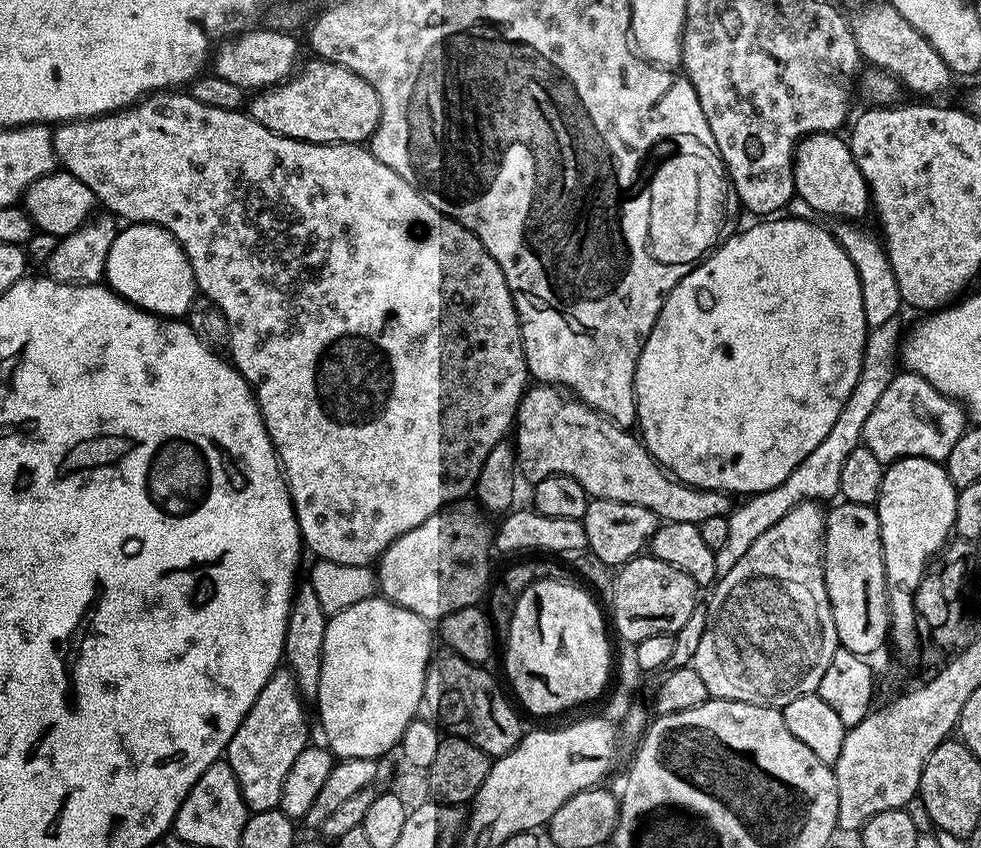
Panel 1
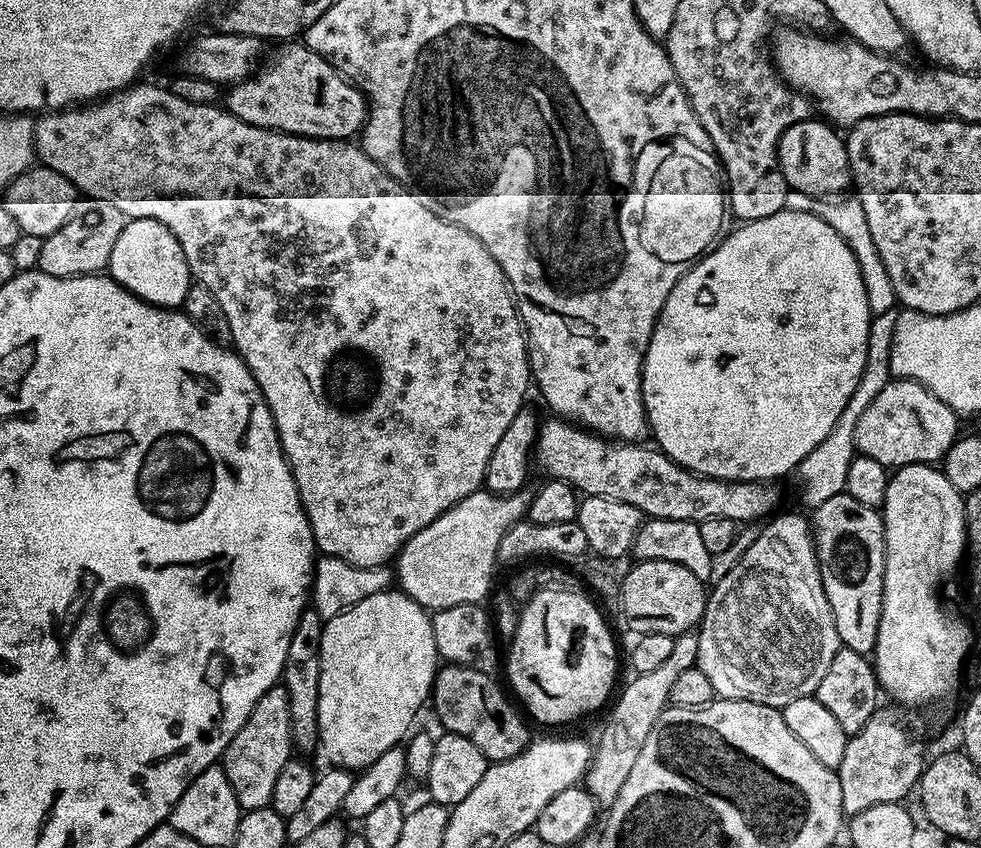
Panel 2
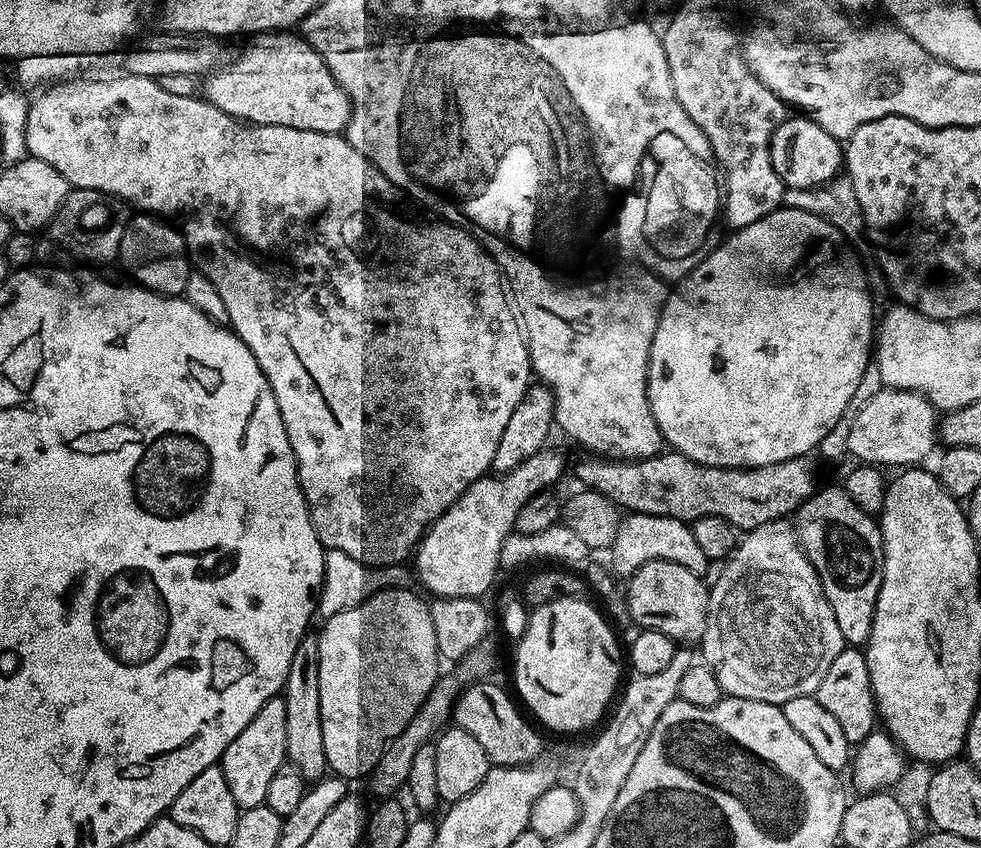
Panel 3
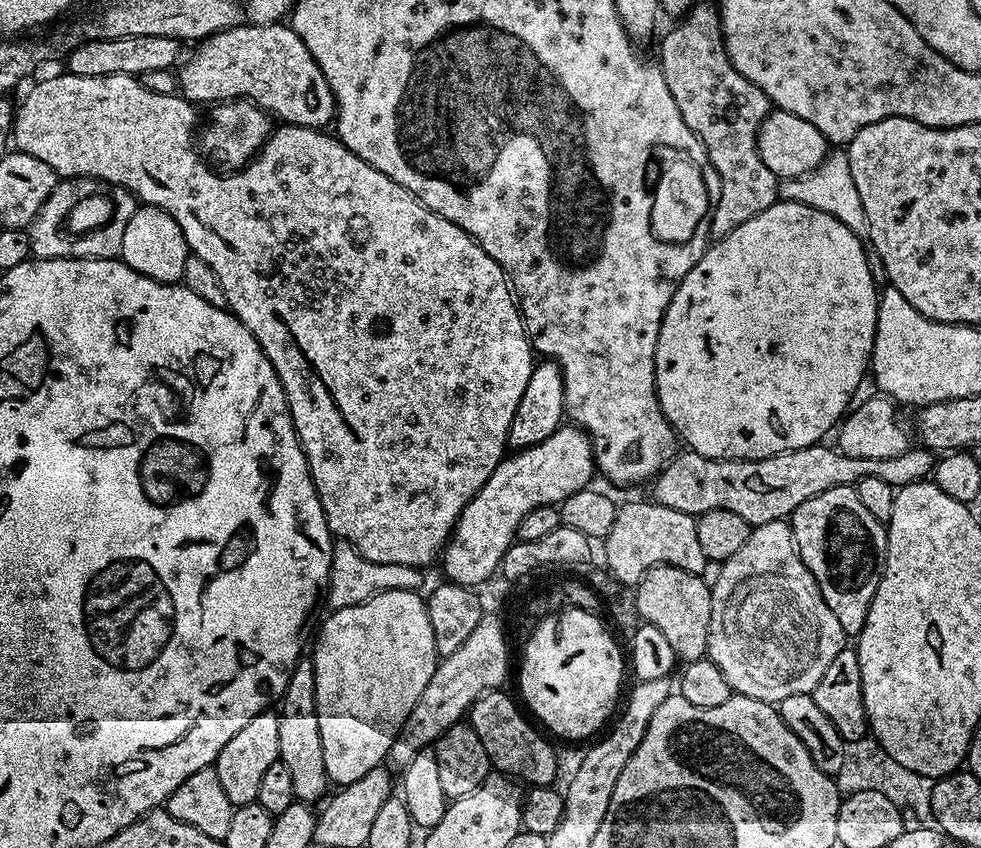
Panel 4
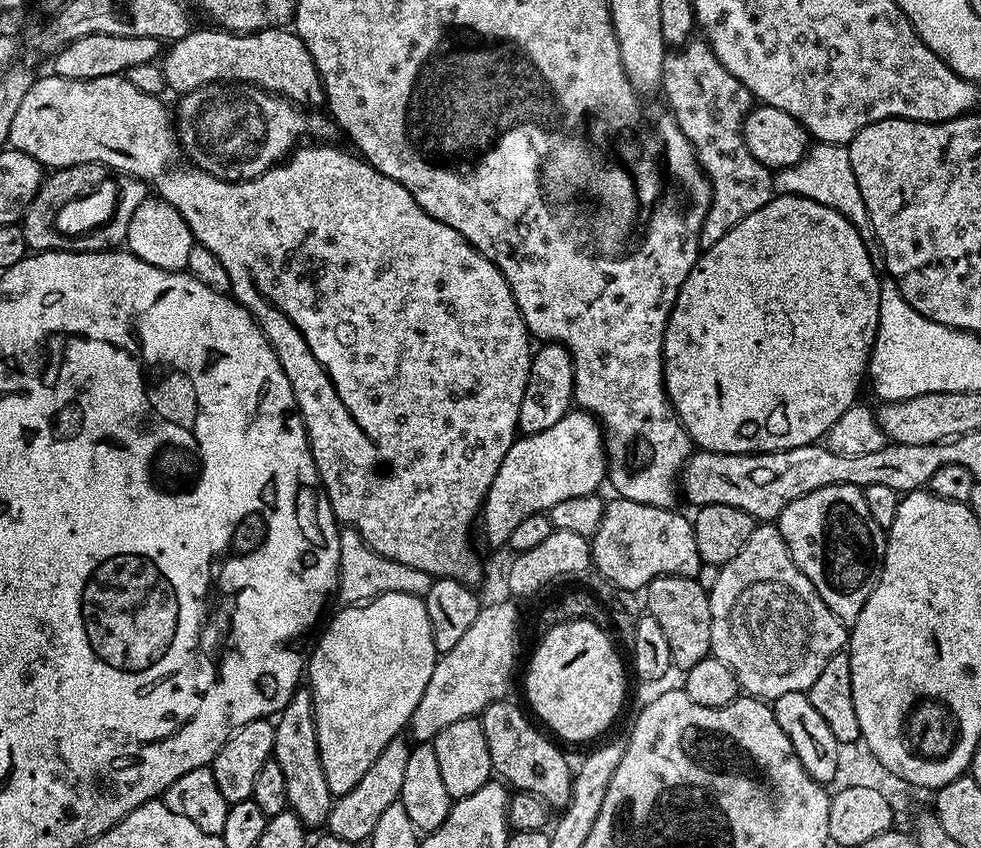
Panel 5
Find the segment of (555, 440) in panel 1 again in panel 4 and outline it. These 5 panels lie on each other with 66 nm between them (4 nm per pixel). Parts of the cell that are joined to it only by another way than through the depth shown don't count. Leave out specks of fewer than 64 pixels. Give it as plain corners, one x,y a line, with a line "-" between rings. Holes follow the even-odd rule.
821,442
811,444
798,450
790,450
782,454
774,454
770,458
761,460
711,460
691,450
681,451
665,463
664,467
656,473
651,481
651,499
657,504
666,506
670,510
682,510
694,517
703,515
708,511
730,511
738,515
751,526
774,522
775,520
788,520
802,502
814,498
831,488
838,486
852,486
864,476
882,478
882,482
890,482
894,486
913,484
925,479
934,467
934,456
929,449
923,446
909,447
908,451
898,454
894,458
850,458
842,454
835,447

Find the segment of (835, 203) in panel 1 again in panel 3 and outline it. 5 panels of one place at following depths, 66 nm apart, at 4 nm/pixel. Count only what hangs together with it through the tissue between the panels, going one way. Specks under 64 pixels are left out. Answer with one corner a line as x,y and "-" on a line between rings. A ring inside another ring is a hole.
803,114
789,115
788,119
776,125
770,142
770,158
778,178
782,178
785,189
817,188
819,184
829,184
841,175
844,168
844,148
818,122

